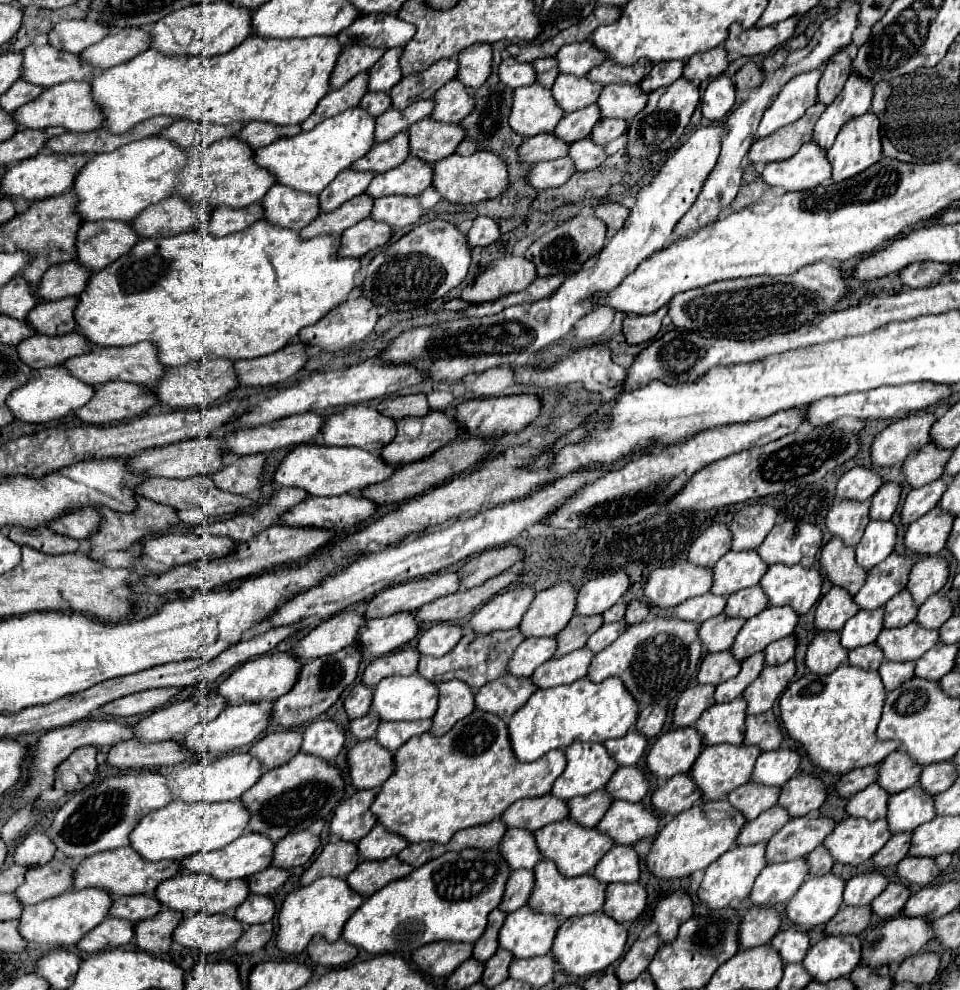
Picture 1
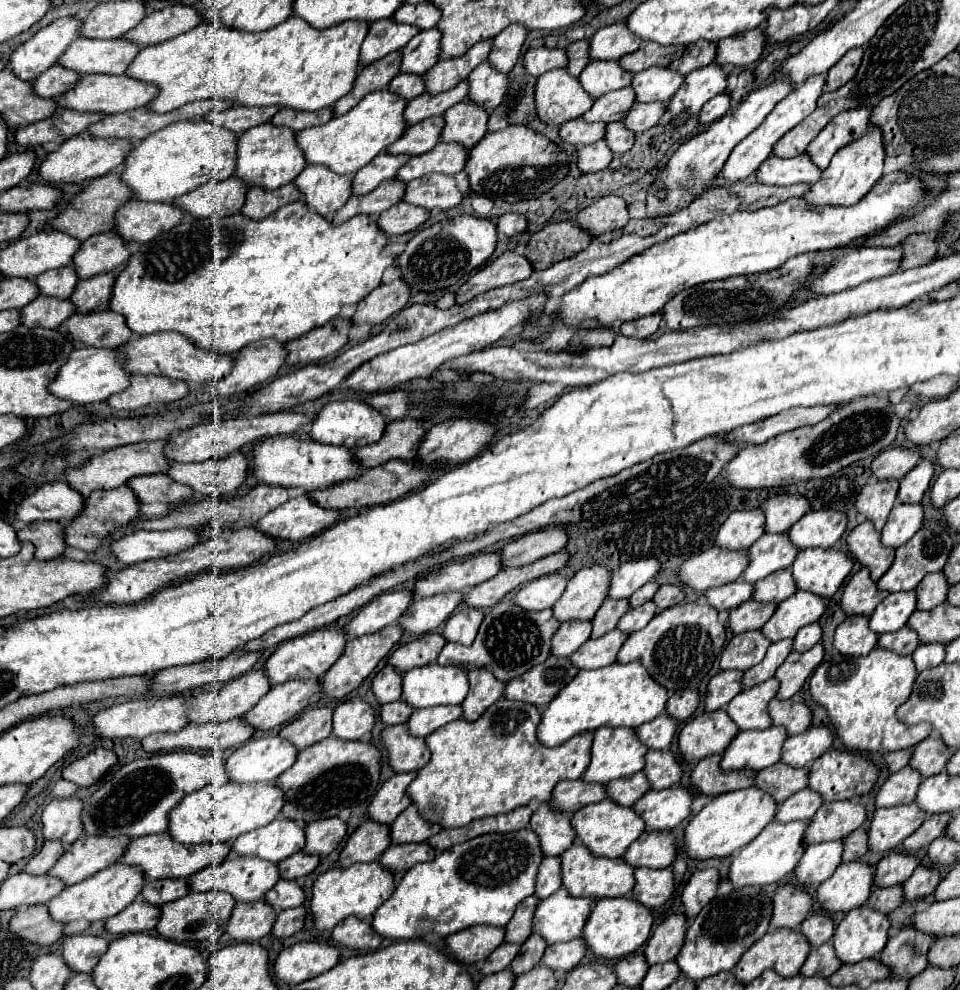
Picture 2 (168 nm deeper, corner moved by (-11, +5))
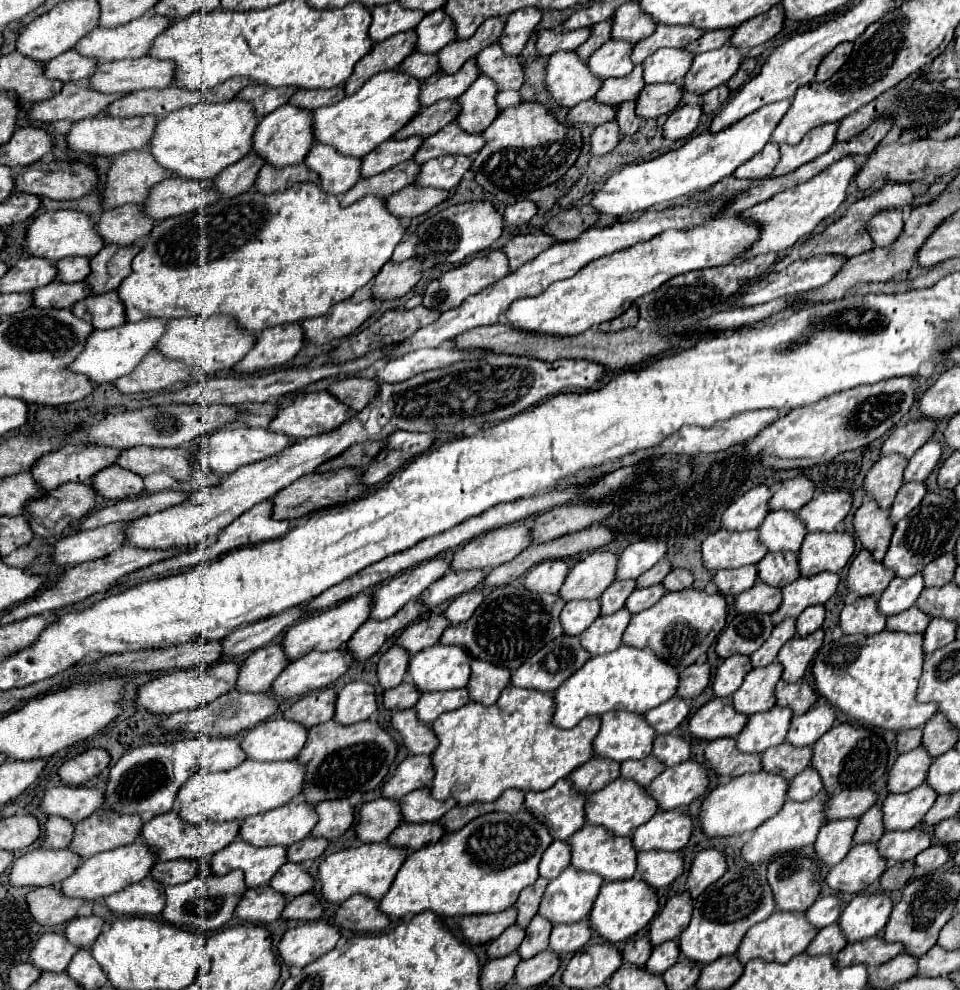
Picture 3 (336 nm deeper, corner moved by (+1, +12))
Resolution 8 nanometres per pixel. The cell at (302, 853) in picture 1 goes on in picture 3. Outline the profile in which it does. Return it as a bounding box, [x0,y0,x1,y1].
[312,798,354,840]

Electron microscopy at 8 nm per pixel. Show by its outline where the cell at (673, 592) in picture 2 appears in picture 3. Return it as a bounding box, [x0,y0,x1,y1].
[662,568,694,592]

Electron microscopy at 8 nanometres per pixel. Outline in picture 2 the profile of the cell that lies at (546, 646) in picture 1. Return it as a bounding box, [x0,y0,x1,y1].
[550,621,592,657]

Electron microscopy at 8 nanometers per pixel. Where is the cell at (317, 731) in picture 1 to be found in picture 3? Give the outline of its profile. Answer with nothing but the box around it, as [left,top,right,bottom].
[334,682,376,724]

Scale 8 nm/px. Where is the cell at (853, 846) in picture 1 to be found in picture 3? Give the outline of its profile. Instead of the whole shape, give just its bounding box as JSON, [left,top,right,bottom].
[882,784,938,830]

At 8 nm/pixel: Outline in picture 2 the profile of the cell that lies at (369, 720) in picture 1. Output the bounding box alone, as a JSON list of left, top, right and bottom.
[380,701,414,725]

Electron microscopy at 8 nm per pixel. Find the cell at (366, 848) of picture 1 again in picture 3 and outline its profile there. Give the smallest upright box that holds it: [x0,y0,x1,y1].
[400,788,456,824]

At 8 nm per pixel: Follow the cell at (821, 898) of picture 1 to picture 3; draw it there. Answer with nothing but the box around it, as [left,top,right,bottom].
[826,844,886,894]

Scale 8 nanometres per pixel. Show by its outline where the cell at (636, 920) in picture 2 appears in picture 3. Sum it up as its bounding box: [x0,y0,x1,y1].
[590,878,658,942]

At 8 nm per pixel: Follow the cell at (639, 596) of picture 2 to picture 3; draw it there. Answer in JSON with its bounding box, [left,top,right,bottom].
[638,558,672,588]

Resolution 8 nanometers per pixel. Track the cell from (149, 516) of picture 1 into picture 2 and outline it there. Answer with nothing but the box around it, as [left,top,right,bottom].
[66,485,142,551]

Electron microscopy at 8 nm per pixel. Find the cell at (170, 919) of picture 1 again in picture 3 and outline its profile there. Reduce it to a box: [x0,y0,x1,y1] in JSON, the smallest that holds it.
[162,870,244,932]

